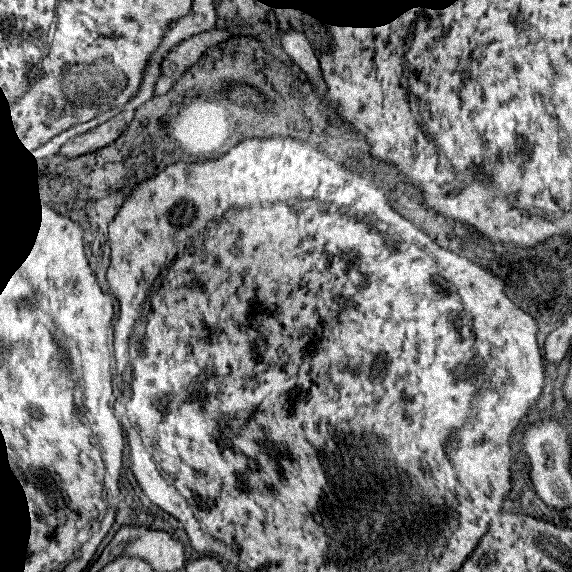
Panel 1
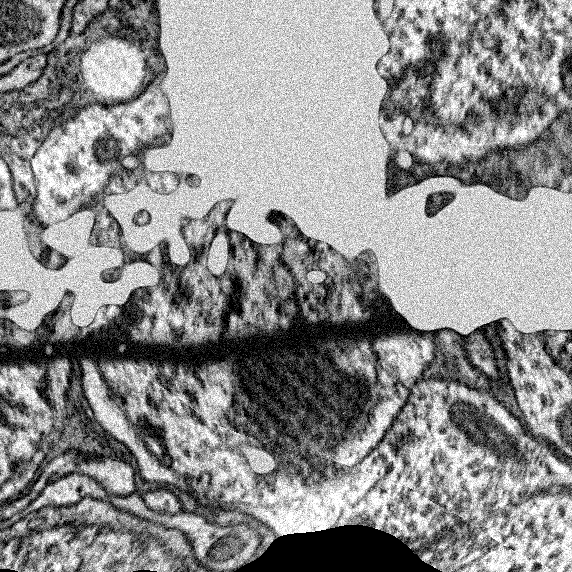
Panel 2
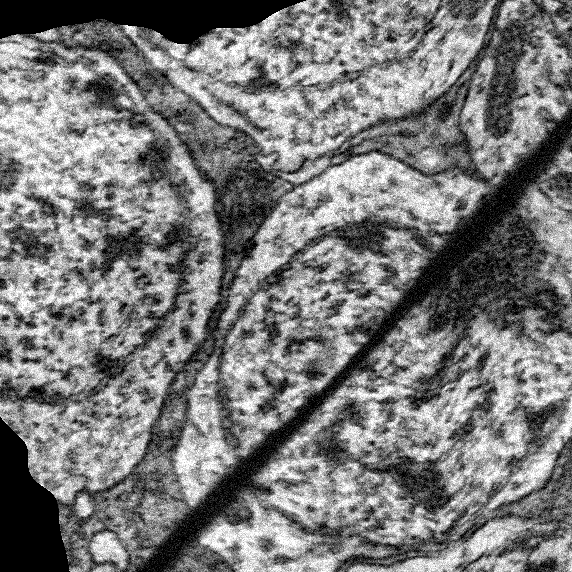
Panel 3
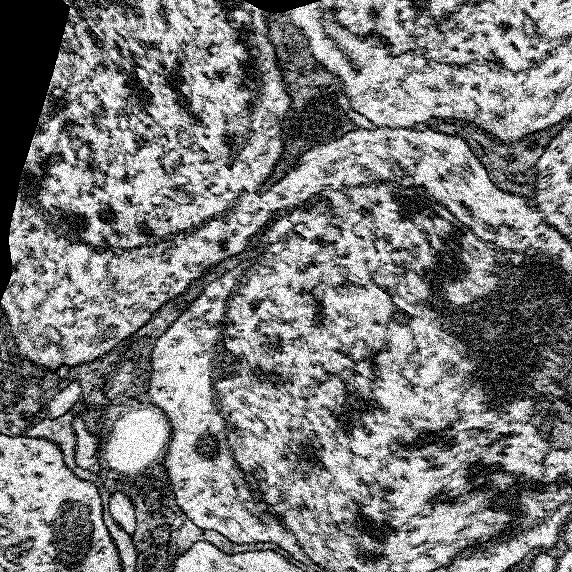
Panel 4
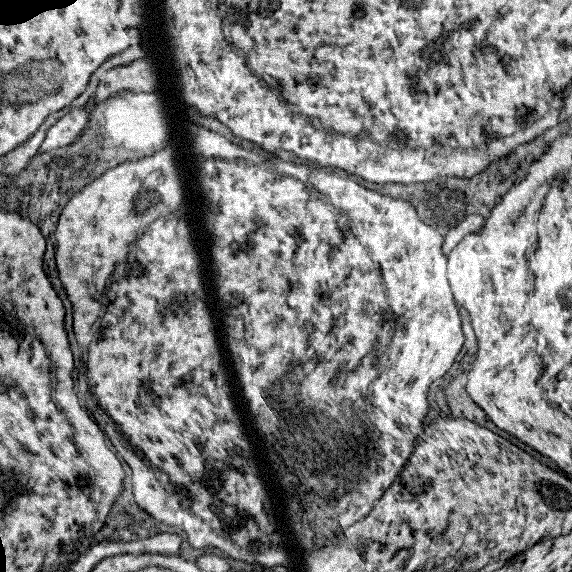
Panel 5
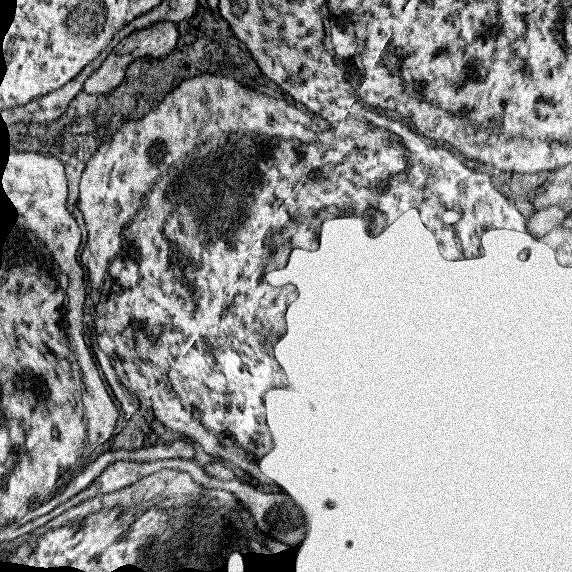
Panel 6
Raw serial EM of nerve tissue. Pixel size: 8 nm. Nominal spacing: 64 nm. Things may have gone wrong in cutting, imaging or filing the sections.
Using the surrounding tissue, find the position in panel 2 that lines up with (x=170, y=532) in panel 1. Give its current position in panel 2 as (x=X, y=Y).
(x=118, y=456)

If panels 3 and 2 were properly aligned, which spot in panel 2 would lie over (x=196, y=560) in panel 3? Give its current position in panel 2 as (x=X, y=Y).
(x=67, y=98)

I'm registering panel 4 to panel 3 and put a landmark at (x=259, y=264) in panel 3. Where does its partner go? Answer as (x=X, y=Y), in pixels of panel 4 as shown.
(x=300, y=183)

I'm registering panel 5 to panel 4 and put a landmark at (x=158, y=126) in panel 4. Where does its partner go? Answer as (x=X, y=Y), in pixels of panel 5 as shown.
(x=390, y=25)

